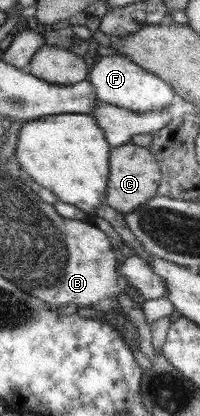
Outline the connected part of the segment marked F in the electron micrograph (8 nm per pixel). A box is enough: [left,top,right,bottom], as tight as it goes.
[88,55,174,113]

